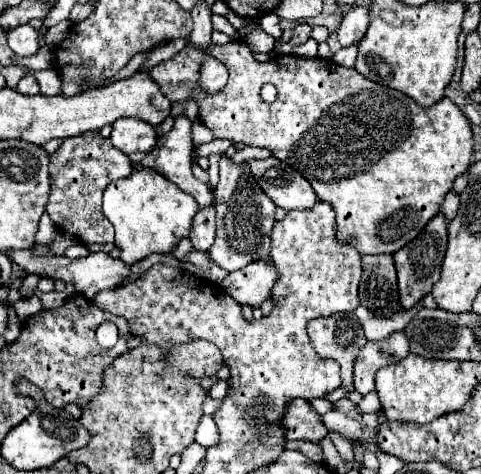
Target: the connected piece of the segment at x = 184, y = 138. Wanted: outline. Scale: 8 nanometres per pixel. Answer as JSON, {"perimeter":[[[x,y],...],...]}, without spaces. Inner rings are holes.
{"perimeter":[[[180,116],[180,118],[174,122],[172,130],[170,130],[168,134],[160,136],[156,148],[154,148],[152,152],[148,152],[144,160],[140,160],[138,164],[134,164],[134,168],[140,168],[140,166],[144,166],[144,168],[156,168],[158,174],[162,174],[166,180],[172,180],[172,182],[174,182],[180,190],[184,190],[186,194],[194,196],[196,202],[198,202],[198,206],[204,208],[204,206],[212,204],[214,198],[212,198],[212,194],[210,194],[208,184],[204,184],[204,182],[200,182],[200,180],[196,180],[196,178],[192,176],[192,150],[194,150],[194,146],[192,146],[190,126],[192,126],[192,122],[190,122],[188,118],[184,118],[184,116]]]}

